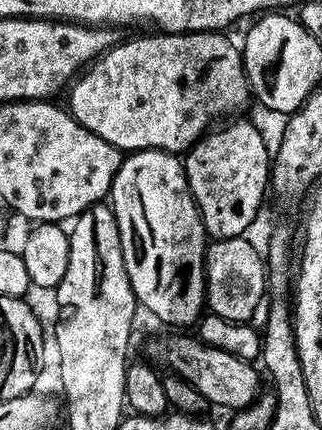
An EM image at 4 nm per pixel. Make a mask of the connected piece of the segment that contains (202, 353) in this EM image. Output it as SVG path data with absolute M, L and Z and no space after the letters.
M198 336L163 337L155 345L155 353L171 368L168 370L174 376L185 379L190 385L197 387L197 391L201 391L201 395L212 406L224 405L228 411L241 410L251 404L261 392L261 373L252 362L237 359L229 355L229 351L209 347L200 341Z

